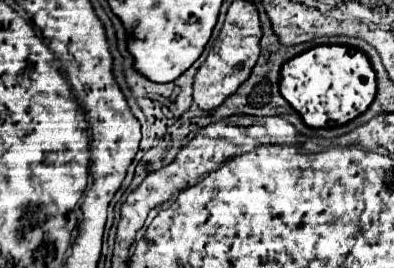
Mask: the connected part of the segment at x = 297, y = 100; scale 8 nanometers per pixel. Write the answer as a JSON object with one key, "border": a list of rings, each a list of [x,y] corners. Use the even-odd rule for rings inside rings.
{"border":[[[320,45],[290,59],[282,67],[280,93],[308,127],[346,125],[362,115],[374,101],[376,73],[368,57],[358,49],[346,45]]]}

